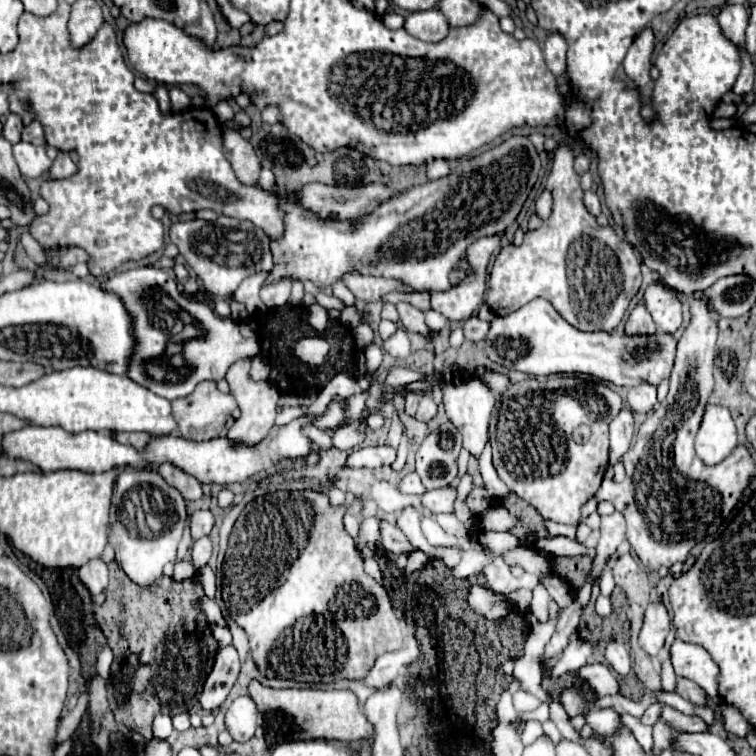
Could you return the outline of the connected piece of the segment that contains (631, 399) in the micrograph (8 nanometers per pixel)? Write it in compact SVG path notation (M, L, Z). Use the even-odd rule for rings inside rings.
M642 383L628 391L628 403L634 413L648 413L656 405L656 387L650 383Z

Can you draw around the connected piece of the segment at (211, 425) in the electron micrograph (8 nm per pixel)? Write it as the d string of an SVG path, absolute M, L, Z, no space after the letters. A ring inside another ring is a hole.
M202 381L196 385L190 397L182 397L172 403L172 417L178 423L178 431L184 439L210 441L210 439L220 437L220 433L224 431L224 423L234 409L236 409L236 401L232 395L218 391L216 381Z

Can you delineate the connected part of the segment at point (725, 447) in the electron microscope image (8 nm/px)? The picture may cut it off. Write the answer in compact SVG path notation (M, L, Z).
M706 405L700 429L696 433L696 453L706 465L728 457L738 445L736 425L730 411L722 405Z

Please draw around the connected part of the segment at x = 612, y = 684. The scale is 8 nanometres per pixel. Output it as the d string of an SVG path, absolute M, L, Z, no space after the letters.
M584 665L574 673L574 677L588 681L598 695L614 695L618 693L618 681L606 665Z

